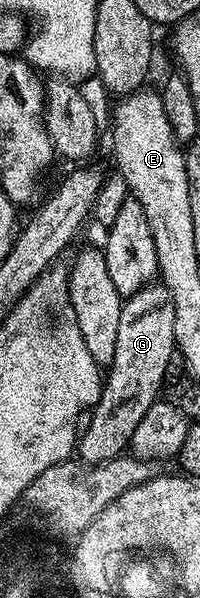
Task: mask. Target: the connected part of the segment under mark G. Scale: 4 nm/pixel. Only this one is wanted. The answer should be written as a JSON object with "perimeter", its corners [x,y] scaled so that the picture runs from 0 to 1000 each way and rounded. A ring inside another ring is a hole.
{"perimeter":[[[760,473],[630,498],[605,513],[605,542],[585,545],[585,587],[565,587],[565,607],[530,619],[495,672],[450,686],[455,706],[420,724],[410,719],[385,737],[385,764],[400,773],[490,778],[555,771],[650,746],[665,721],[685,721],[685,707],[705,707],[725,687],[745,687],[745,681],[765,681],[765,674],[800,669],[825,620],[880,589],[875,522],[865,500],[835,482],[805,473]]]}

